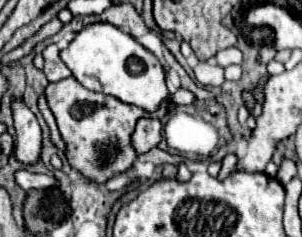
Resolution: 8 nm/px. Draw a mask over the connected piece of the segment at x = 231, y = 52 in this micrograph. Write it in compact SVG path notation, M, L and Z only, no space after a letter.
M228 47L228 49L218 51L214 59L216 59L216 63L218 63L220 67L228 67L228 65L232 65L232 63L240 65L240 63L242 63L242 53L240 53L236 47Z

